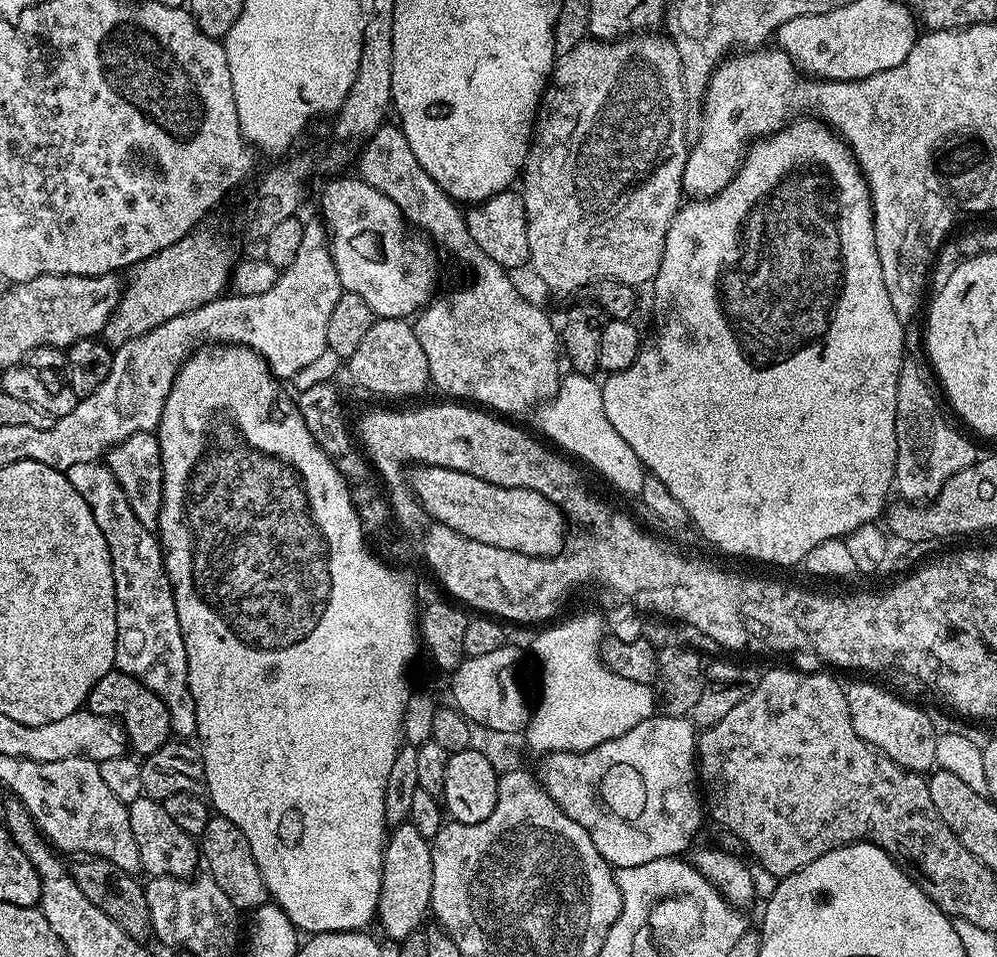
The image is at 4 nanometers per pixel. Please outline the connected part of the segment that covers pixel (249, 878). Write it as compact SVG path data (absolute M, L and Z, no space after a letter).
M219 814L209 815L206 830L198 838L198 847L203 867L207 875L222 888L230 902L239 909L255 910L269 903L268 887L262 878L262 870L258 870L258 862L254 862L254 850L250 850L250 842L234 822Z

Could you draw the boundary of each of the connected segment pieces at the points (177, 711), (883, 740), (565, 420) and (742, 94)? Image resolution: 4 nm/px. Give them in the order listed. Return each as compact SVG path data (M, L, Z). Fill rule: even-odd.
M94 460L77 462L75 466L67 468L66 475L70 486L74 486L74 490L82 494L86 506L90 506L90 514L94 514L94 522L98 522L98 530L102 530L106 546L110 546L110 562L114 570L114 594L118 606L115 671L138 678L138 682L154 690L154 694L158 694L158 698L166 702L166 710L170 710L170 726L177 737L195 737L198 714L194 706L194 694L190 694L186 642L182 638L182 626L178 622L178 610L174 606L174 590L164 565L164 549L160 547L157 533L142 526L142 522L138 522L138 514L134 514L134 510L130 508L130 502L118 478L114 478L107 463Z
M848 684L846 688L850 722L871 748L876 748L886 758L909 772L927 773L936 763L936 738L938 728L920 708L899 700L892 692L876 684Z
M565 375L555 396L550 402L539 405L534 417L540 423L541 430L549 436L547 439L557 449L563 450L577 461L585 460L594 471L601 472L618 491L638 494L646 475L644 463L640 461L638 454L634 454L634 450L630 450L630 446L626 446L626 438L622 438L622 434L618 434L618 430L610 426L610 418L606 418L606 410L602 406L600 384L594 381L592 376Z
M772 46L769 52L764 51L748 50L743 53L745 56L729 55L708 80L702 97L704 121L700 124L700 137L697 140L695 137L689 147L686 170L682 174L685 197L718 195L736 177L753 141L785 127L789 116L784 87L792 80L794 65L788 53L779 47Z

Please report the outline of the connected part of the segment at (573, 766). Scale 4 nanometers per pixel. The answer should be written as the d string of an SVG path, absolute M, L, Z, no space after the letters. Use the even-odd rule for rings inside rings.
M653 714L624 737L602 742L585 752L549 752L541 760L544 773L539 773L538 783L561 810L590 834L598 854L613 869L664 862L679 857L691 846L692 835L700 824L700 812L702 816L702 796L694 779L698 732L691 719Z

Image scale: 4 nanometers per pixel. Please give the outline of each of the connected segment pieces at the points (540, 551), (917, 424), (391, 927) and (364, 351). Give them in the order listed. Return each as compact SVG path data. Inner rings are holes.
M427 466L413 467L410 483L415 499L435 523L458 530L458 534L474 538L474 542L539 557L556 556L565 551L564 513L534 490L499 488L482 478L474 478L474 474Z
M905 359L898 374L894 488L908 502L931 501L939 496L948 479L966 470L978 459L975 446L948 421L949 413L935 372L923 359L920 360Z
M409 822L395 825L384 846L384 886L378 909L378 925L392 940L404 940L429 915L434 890L434 862L430 840Z
M373 319L358 350L347 357L346 372L347 368L354 383L361 384L366 391L377 392L380 396L416 396L430 384L426 354L422 354L422 342L418 342L416 329L407 319Z

